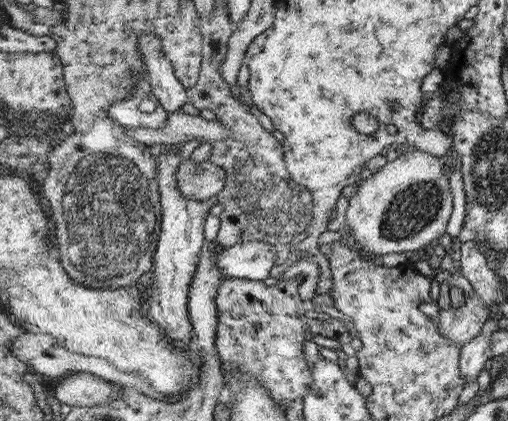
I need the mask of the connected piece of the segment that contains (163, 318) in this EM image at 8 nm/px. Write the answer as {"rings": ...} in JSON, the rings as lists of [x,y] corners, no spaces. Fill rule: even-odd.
{"rings":[[[164,153],[159,159],[159,192],[162,194],[162,237],[155,251],[153,286],[148,295],[147,314],[167,332],[179,347],[189,347],[194,328],[188,316],[188,294],[193,275],[197,272],[200,251],[206,247],[204,224],[211,207],[219,203],[217,195],[196,201],[182,196],[177,188],[175,173],[180,163],[179,153]]]}

